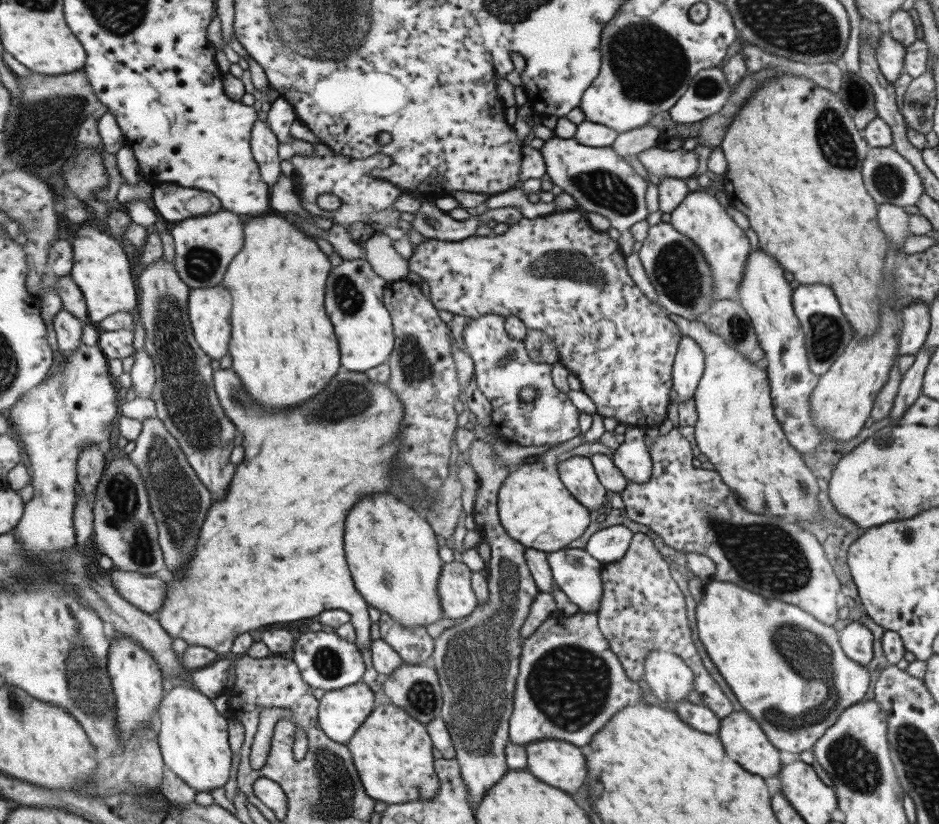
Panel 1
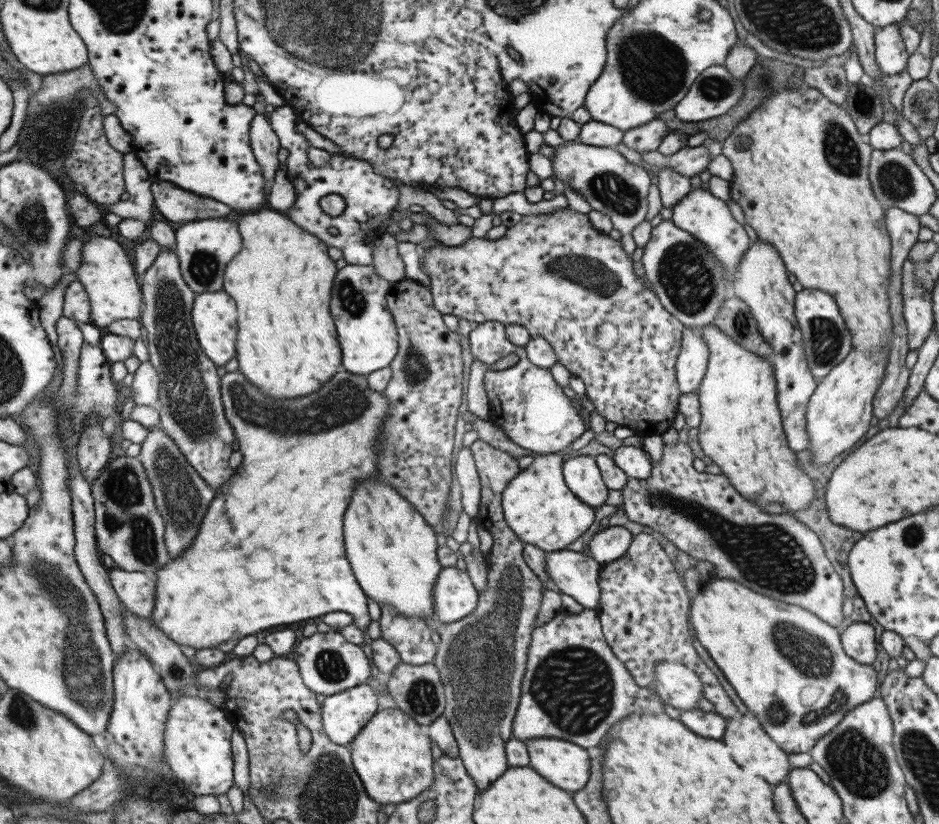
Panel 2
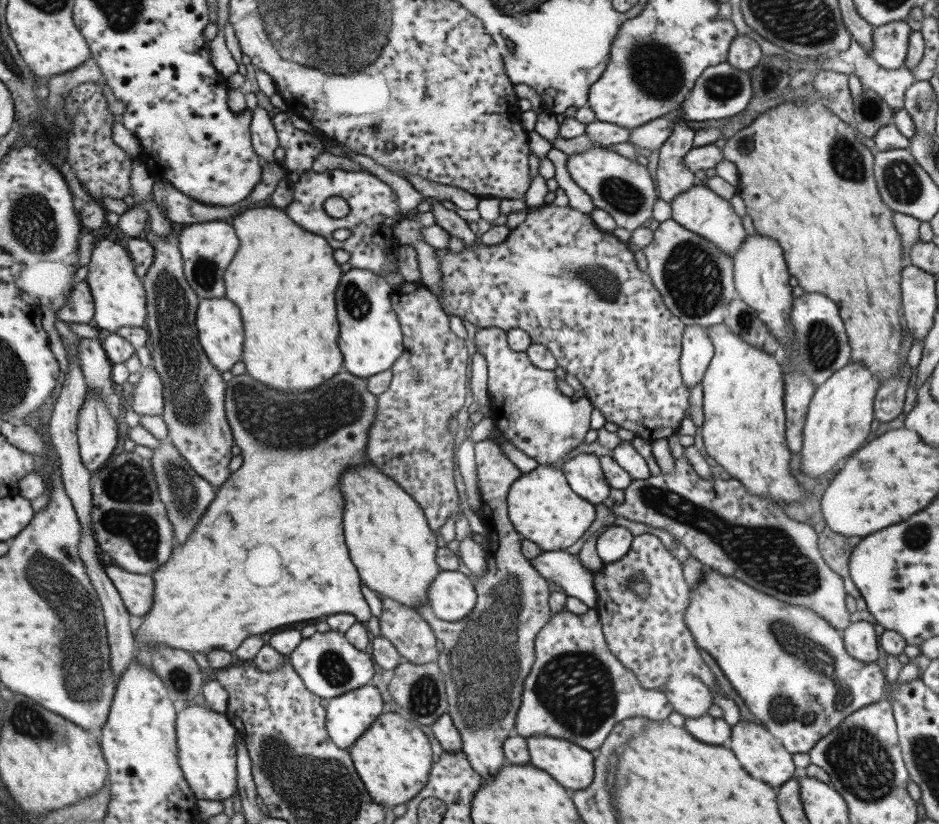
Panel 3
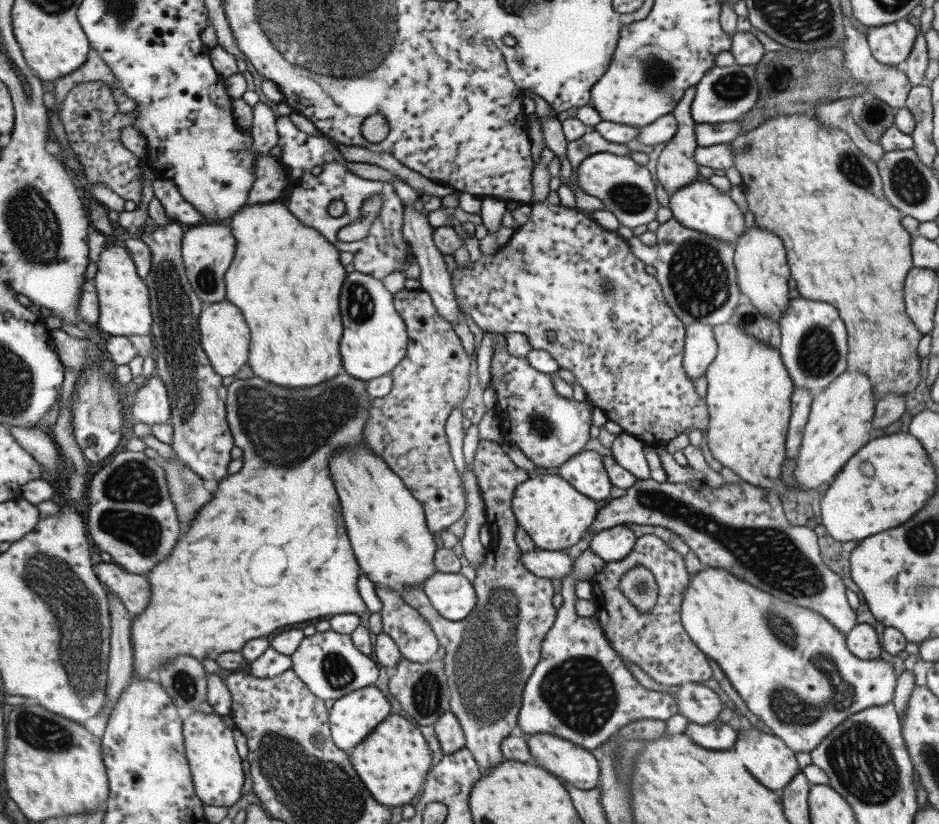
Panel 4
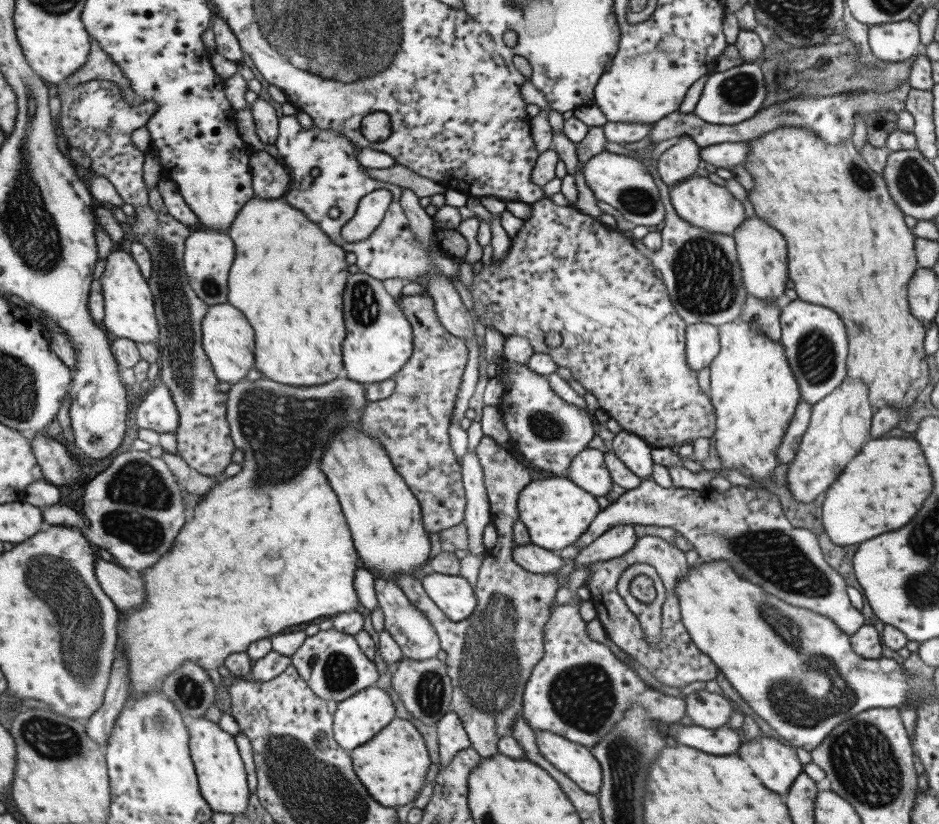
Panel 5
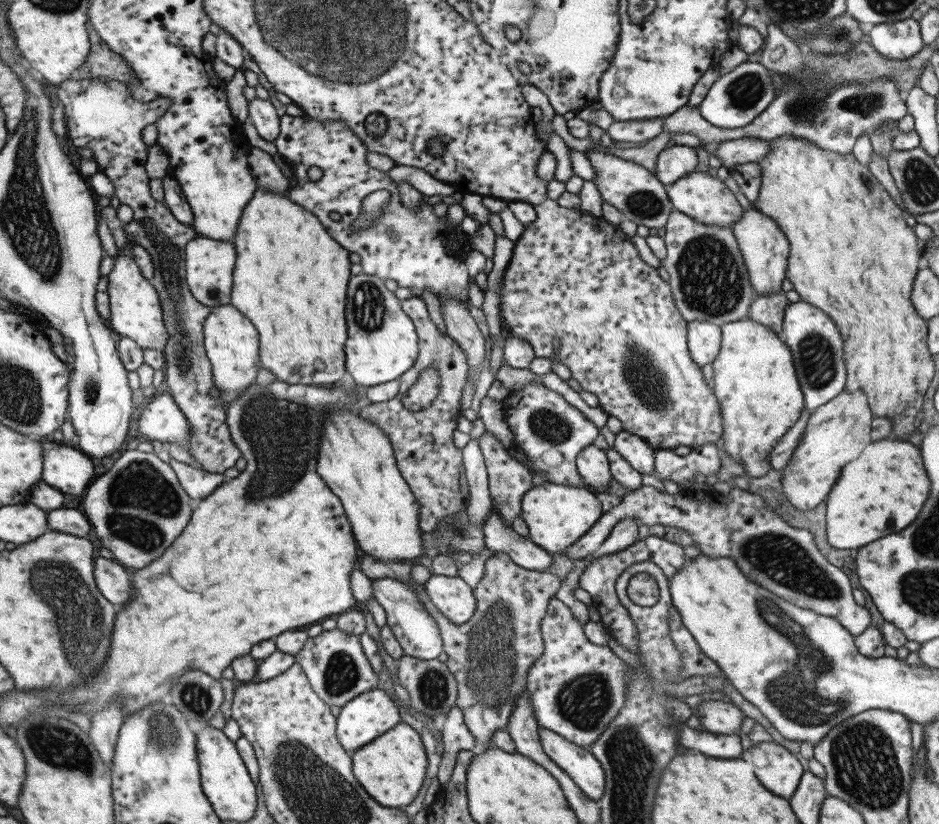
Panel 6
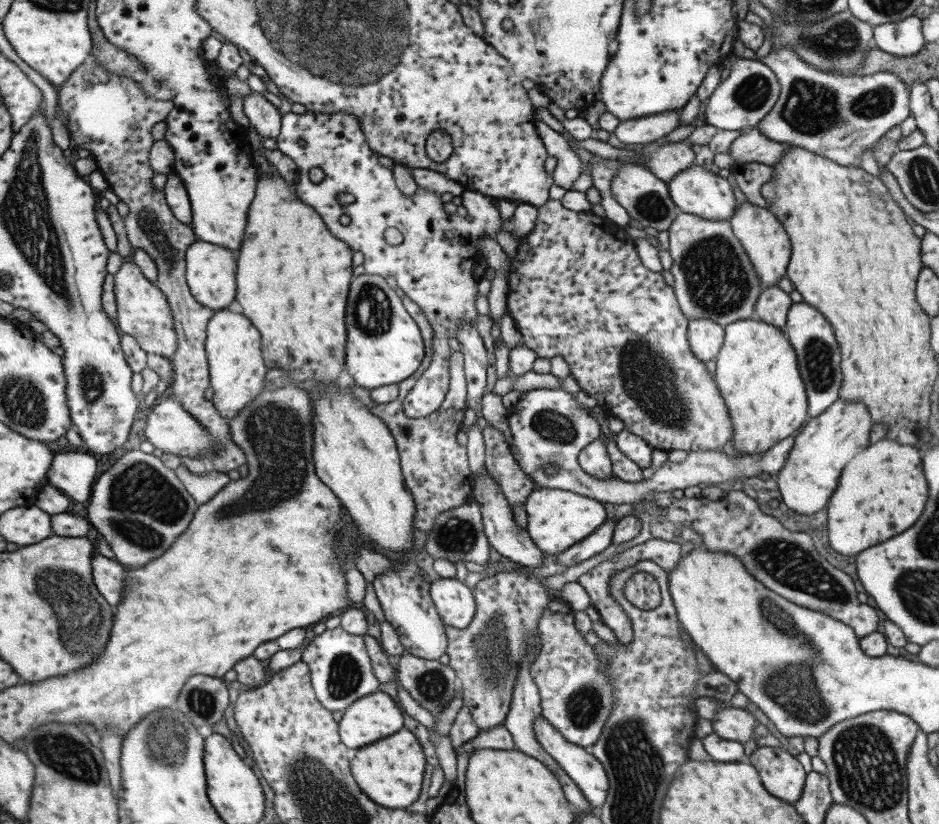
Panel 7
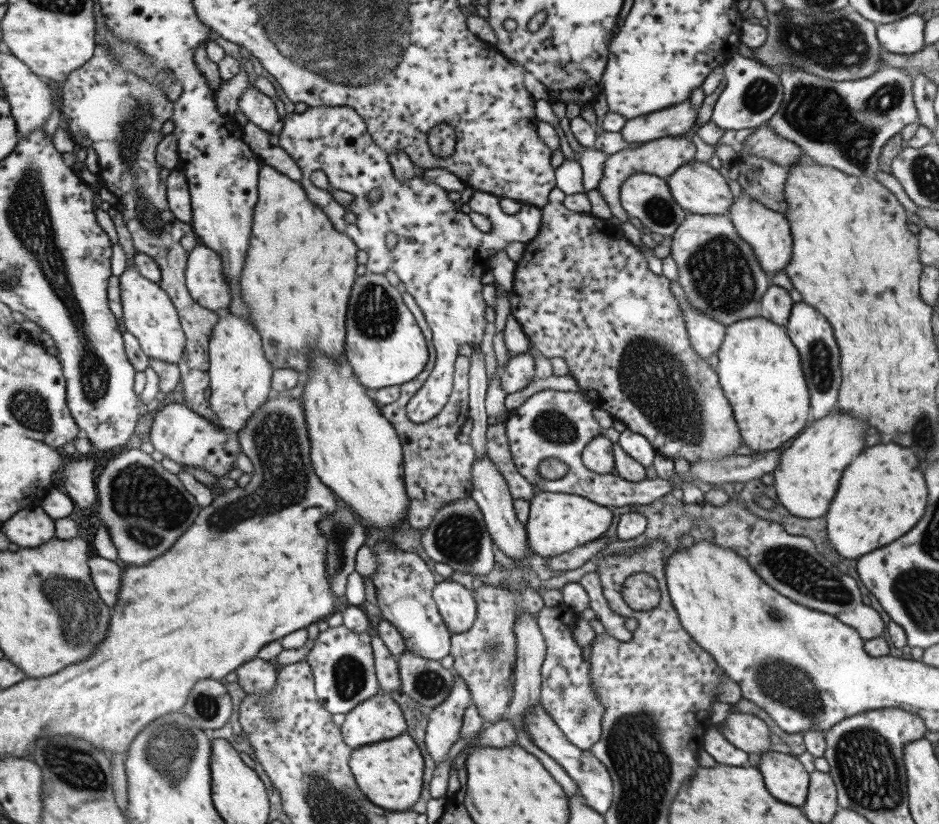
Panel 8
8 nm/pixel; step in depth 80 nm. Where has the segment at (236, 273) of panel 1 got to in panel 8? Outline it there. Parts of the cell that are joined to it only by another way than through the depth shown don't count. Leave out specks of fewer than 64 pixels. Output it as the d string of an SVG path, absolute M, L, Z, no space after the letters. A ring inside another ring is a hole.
M262 164L258 170L258 181L256 186L257 200L255 201L253 209L253 222L251 222L250 235L248 236L248 247L245 253L245 260L242 262L241 274L238 280L238 289L242 302L248 308L248 315L250 318L250 324L260 334L260 343L262 344L262 351L264 357L269 361L269 364L274 369L293 369L301 375L308 374L308 354L312 350L318 350L322 352L327 358L337 360L339 354L344 352L344 336L346 333L343 328L343 320L345 320L345 312L347 312L347 302L349 300L349 294L351 285L353 284L355 276L355 267L358 262L355 262L355 253L357 247L353 244L353 241L347 238L340 232L333 230L333 225L329 223L329 219L325 218L325 214L313 206L311 201L305 200L305 191L301 188L301 185L297 182L293 182L288 176L277 172L274 168Z

